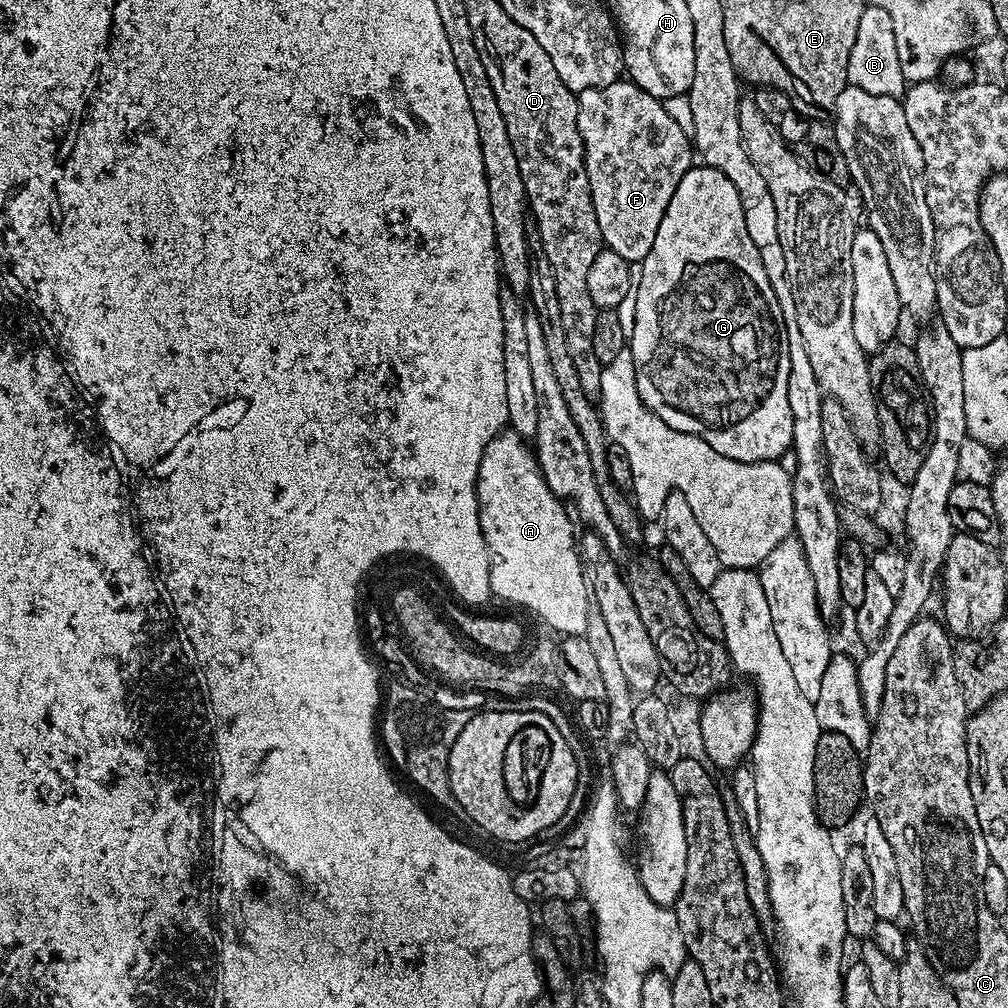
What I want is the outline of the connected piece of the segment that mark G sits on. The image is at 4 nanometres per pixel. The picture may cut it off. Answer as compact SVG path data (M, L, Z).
M707 166L692 167L684 175L682 182L678 182L678 190L674 190L674 198L670 198L666 214L662 214L654 246L650 246L650 254L646 254L646 258L639 263L642 266L642 282L638 286L638 306L634 309L634 334L630 337L630 351L634 358L634 378L642 402L654 415L662 418L666 426L685 432L687 436L702 438L702 442L714 446L714 450L718 450L718 454L726 458L734 458L747 464L763 460L779 461L780 455L791 449L794 434L794 418L791 417L787 397L787 379L791 370L787 330L784 329L778 298L774 298L774 286L770 286L770 278L766 278L766 270L762 266L762 257L758 255L758 246L754 246L749 232L746 231L742 202L730 178Z

